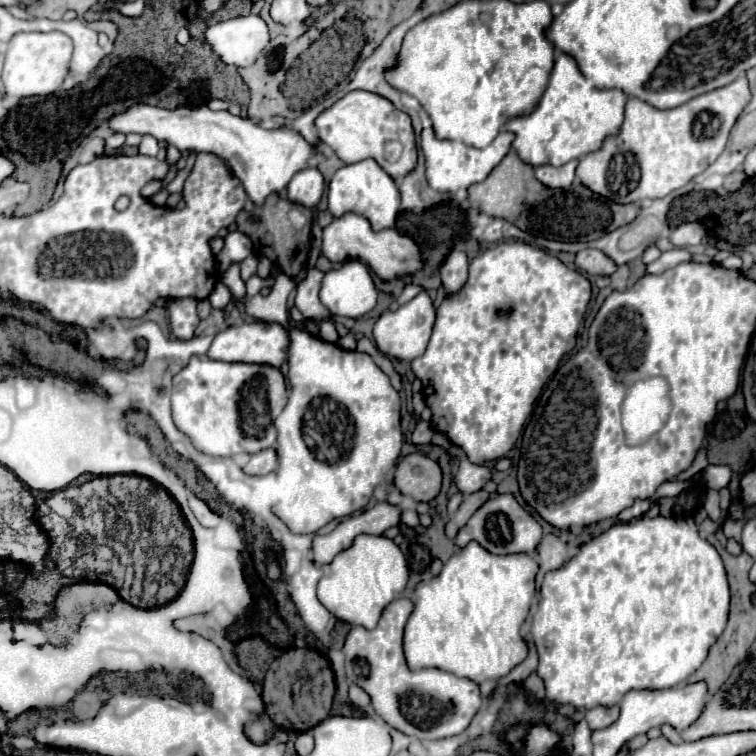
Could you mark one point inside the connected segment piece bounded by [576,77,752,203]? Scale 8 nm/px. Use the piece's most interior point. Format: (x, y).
(656, 151)

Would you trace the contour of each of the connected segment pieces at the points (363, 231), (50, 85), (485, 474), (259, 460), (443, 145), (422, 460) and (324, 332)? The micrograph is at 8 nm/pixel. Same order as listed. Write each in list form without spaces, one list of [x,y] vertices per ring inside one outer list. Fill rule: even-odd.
[[[346,213],[338,219],[334,219],[326,229],[322,237],[322,253],[332,261],[332,263],[344,263],[346,259],[360,259],[362,263],[368,265],[370,271],[378,275],[380,281],[392,281],[404,275],[414,275],[424,267],[422,263],[422,249],[414,239],[408,235],[398,233],[396,229],[384,229],[384,231],[372,231],[370,223],[366,217],[356,215],[356,213]]]
[[[18,33],[10,41],[6,53],[2,81],[10,97],[34,97],[50,94],[64,94],[79,83],[72,77],[70,64],[72,58],[72,41],[68,35],[52,33]]]
[[[466,457],[460,459],[460,471],[454,481],[464,495],[480,491],[490,479],[492,479],[492,471],[486,465],[474,465]]]
[[[264,449],[264,451],[252,455],[242,469],[248,471],[248,473],[254,473],[254,475],[256,473],[264,475],[264,473],[274,471],[276,467],[278,467],[278,453],[276,453],[276,449]]]
[[[428,127],[422,131],[422,153],[426,157],[426,177],[432,189],[436,191],[458,191],[458,189],[468,189],[474,183],[482,183],[490,171],[506,157],[506,153],[512,149],[514,133],[510,131],[500,131],[496,137],[496,145],[488,149],[474,149],[464,145],[462,141],[448,141],[448,139],[438,139],[434,135],[434,129]]]
[[[412,453],[400,459],[394,471],[394,483],[402,495],[412,497],[414,501],[432,501],[438,497],[442,487],[442,469],[436,461],[426,455]],[[414,467],[420,467],[420,473],[414,473]]]
[[[318,267],[306,269],[304,279],[300,279],[296,285],[296,307],[304,313],[304,317],[318,321],[322,339],[332,341],[332,331],[334,331],[332,313],[320,301],[322,277],[324,277],[324,271],[320,271]]]

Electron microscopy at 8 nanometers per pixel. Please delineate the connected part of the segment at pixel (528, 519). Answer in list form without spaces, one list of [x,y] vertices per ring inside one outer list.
[[[504,493],[504,495],[492,495],[470,517],[466,527],[462,527],[462,531],[458,531],[454,543],[458,549],[462,549],[462,547],[466,547],[466,543],[478,541],[486,551],[490,551],[494,555],[514,555],[514,553],[532,555],[536,551],[540,539],[542,539],[540,523],[514,499],[512,493]]]

